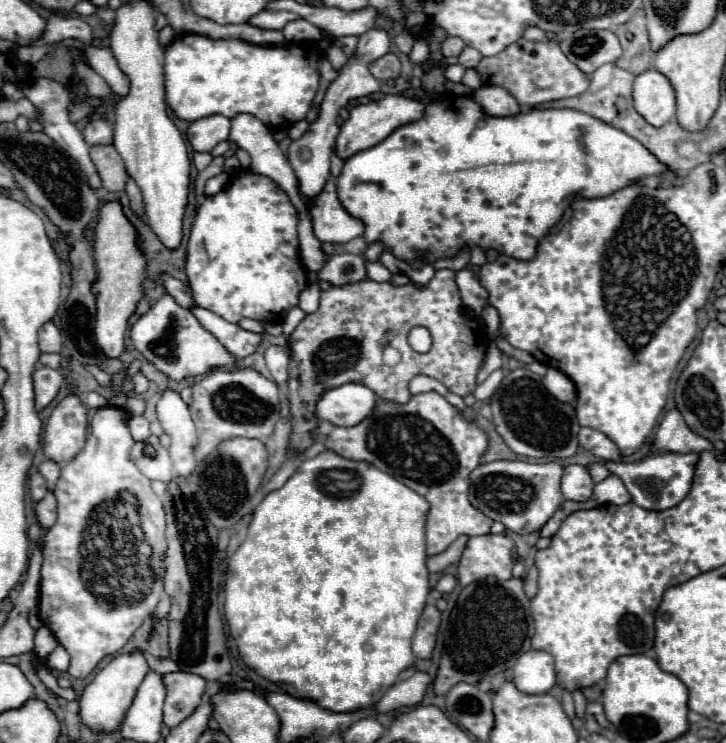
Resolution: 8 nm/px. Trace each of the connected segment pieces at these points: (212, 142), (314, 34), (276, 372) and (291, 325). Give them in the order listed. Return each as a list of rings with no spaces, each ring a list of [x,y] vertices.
[[[214,114],[200,118],[190,124],[188,140],[196,152],[210,152],[216,144],[228,140],[230,134],[230,118]]]
[[[294,20],[282,28],[282,34],[288,42],[318,42],[322,38],[320,28],[306,22],[306,20]]]
[[[270,346],[264,352],[264,358],[266,358],[266,366],[268,366],[274,382],[284,384],[288,380],[288,364],[290,364],[284,348],[282,346]]]
[[[296,306],[296,308],[292,308],[290,312],[288,312],[288,318],[282,322],[282,330],[284,330],[284,334],[286,336],[290,336],[292,332],[294,332],[294,328],[302,322],[302,318],[304,318],[306,314]]]

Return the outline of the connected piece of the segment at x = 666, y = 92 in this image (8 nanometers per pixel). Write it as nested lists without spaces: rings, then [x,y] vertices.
[[[646,70],[642,76],[634,80],[634,108],[636,112],[654,128],[660,128],[674,120],[676,104],[674,104],[674,88],[666,76],[654,70]]]

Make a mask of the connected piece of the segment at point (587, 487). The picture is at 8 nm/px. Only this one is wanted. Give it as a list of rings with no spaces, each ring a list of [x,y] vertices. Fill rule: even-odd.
[[[566,466],[564,468],[564,476],[562,476],[562,494],[568,500],[576,500],[576,502],[584,502],[592,496],[594,490],[594,482],[592,476],[586,472],[584,466]]]

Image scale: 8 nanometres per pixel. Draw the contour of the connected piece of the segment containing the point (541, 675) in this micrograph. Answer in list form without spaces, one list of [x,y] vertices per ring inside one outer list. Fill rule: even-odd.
[[[542,650],[524,652],[512,668],[512,682],[524,694],[546,694],[556,684],[554,658]]]

